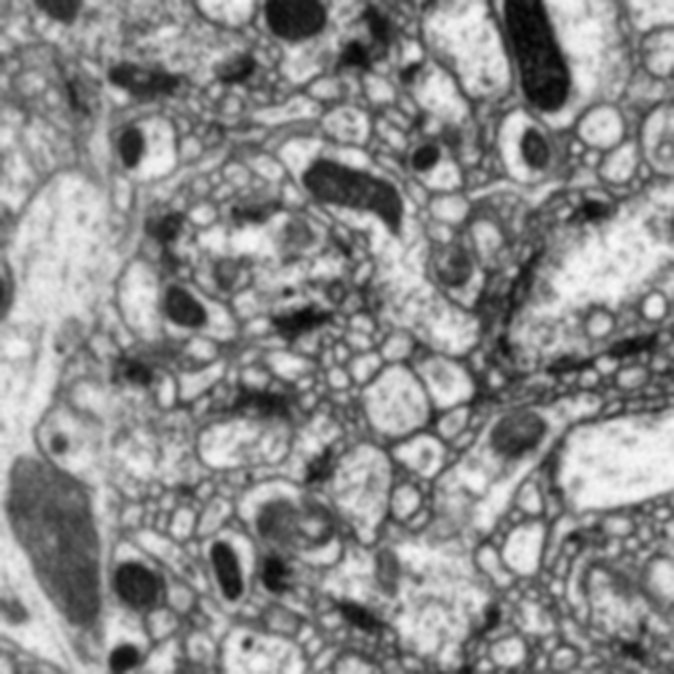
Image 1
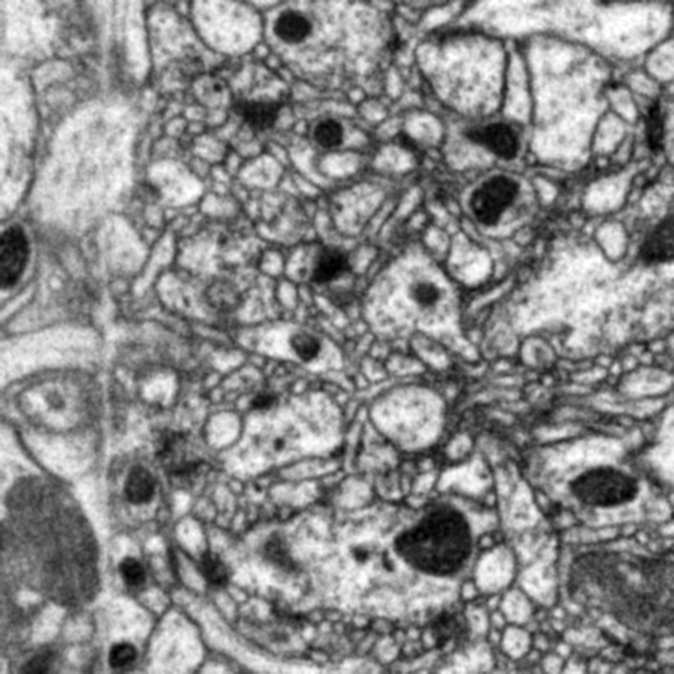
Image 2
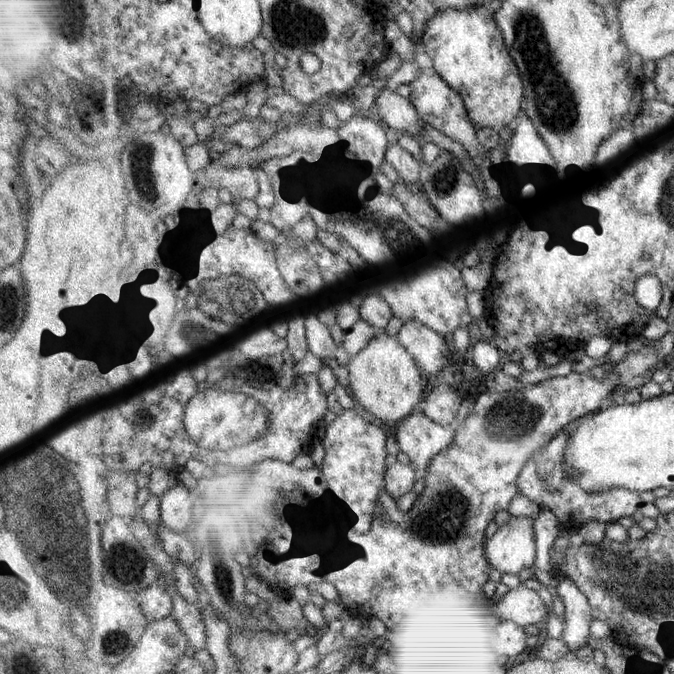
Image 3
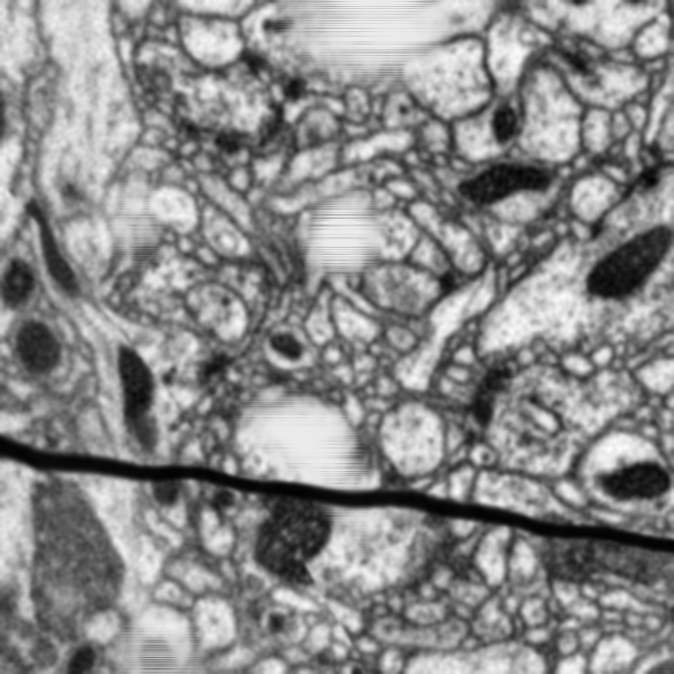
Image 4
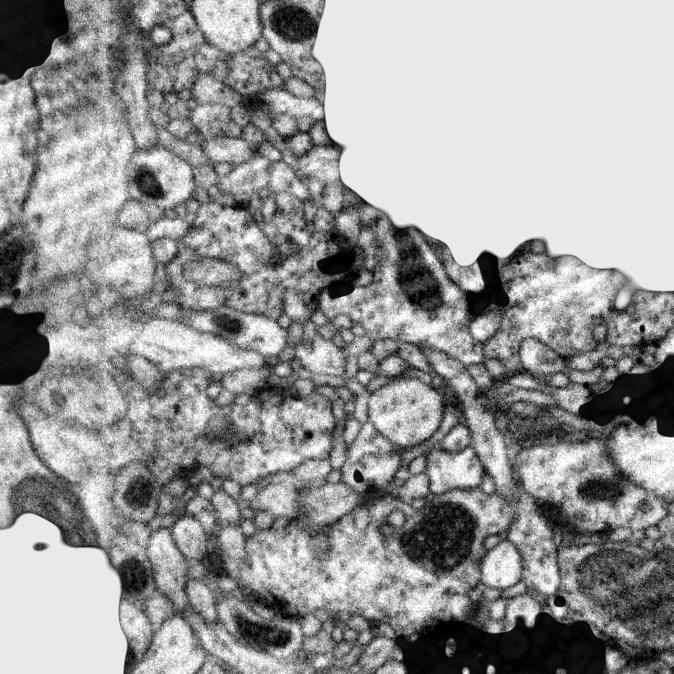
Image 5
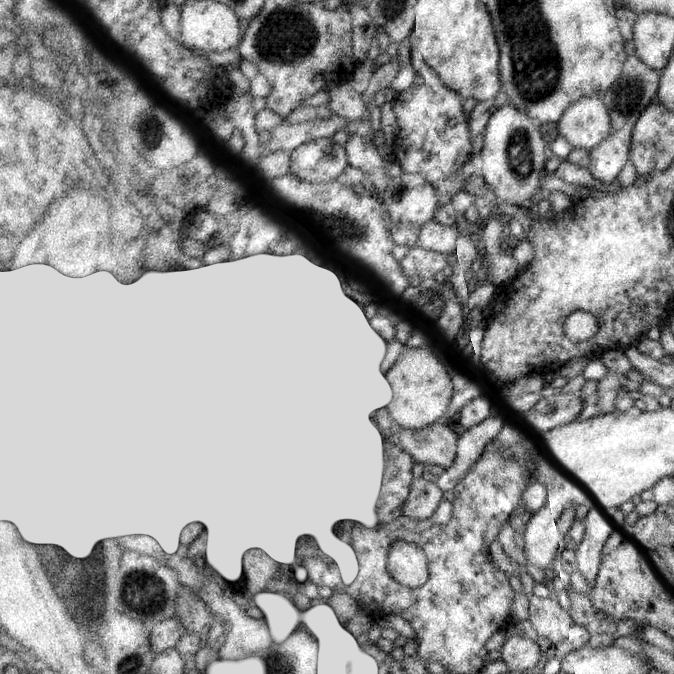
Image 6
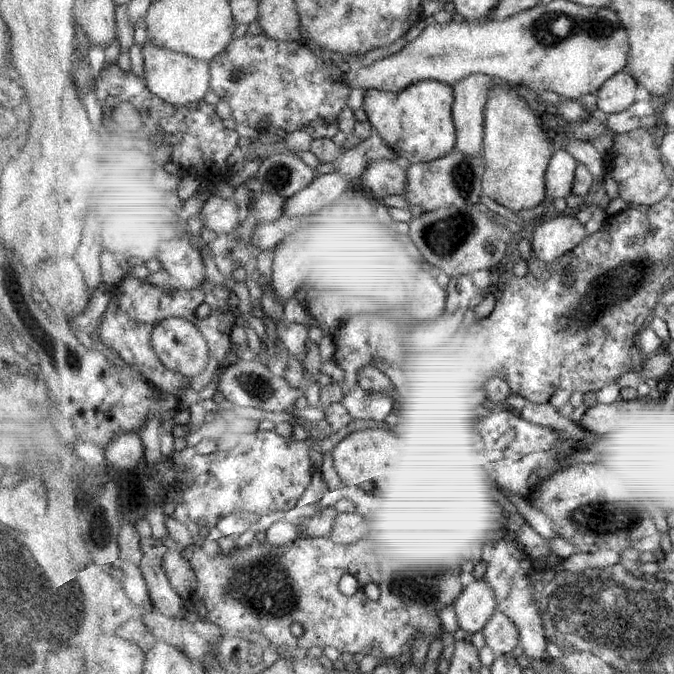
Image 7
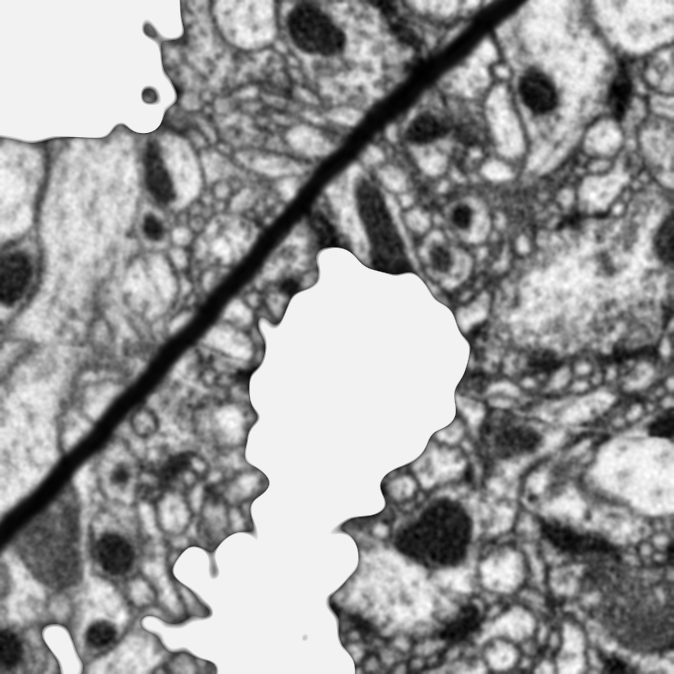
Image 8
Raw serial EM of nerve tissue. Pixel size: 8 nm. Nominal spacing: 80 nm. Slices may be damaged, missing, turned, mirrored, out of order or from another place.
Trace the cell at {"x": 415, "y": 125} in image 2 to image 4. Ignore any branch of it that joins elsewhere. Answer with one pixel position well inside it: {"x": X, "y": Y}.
{"x": 437, "y": 137}

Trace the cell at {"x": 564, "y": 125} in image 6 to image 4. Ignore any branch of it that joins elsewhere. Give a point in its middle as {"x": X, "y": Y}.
{"x": 597, "y": 125}

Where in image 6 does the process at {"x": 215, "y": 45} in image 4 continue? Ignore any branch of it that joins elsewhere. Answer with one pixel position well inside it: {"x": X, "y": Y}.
{"x": 206, "y": 26}

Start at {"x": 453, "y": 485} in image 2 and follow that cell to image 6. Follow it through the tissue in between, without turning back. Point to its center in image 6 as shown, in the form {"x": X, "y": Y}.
{"x": 436, "y": 445}

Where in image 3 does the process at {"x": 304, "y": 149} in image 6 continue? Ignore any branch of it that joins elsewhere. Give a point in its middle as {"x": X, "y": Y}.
{"x": 363, "y": 139}

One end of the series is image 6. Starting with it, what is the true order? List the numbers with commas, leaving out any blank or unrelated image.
6, 1, 3, 8, 5, 2, 7, 4

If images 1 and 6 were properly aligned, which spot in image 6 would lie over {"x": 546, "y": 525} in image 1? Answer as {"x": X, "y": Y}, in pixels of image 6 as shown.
{"x": 557, "y": 501}

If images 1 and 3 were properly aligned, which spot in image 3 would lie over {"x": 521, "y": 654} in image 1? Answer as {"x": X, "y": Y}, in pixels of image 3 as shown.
{"x": 517, "y": 645}

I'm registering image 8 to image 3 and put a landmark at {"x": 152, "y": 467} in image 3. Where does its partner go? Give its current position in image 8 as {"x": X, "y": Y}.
{"x": 149, "y": 465}

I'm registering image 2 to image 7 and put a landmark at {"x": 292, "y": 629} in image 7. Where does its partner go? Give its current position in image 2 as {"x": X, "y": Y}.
{"x": 304, "y": 592}

